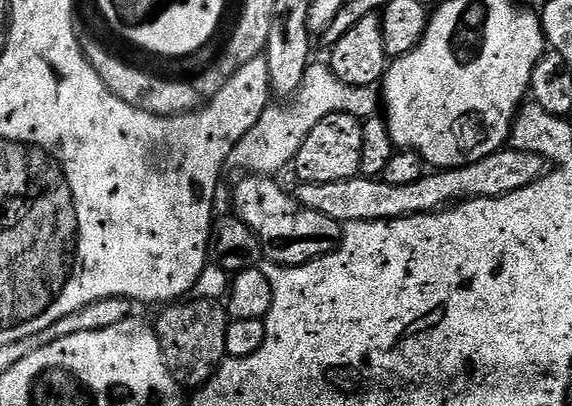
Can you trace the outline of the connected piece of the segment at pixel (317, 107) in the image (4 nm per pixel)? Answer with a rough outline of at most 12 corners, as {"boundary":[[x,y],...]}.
{"boundary":[[312,62],[289,102],[272,103],[237,142],[230,167],[290,165],[329,114],[372,115],[375,88]]}

